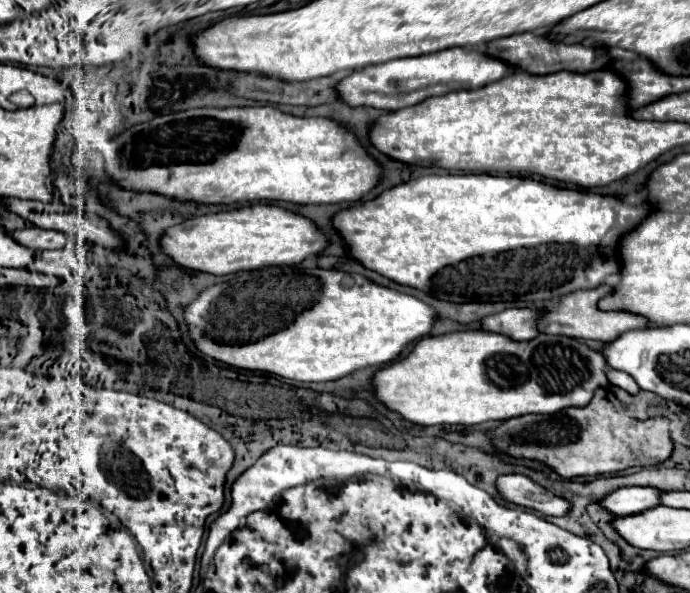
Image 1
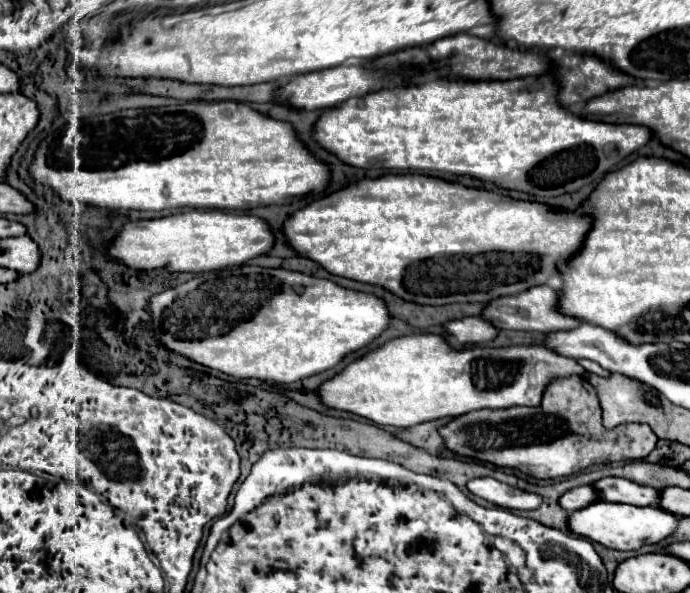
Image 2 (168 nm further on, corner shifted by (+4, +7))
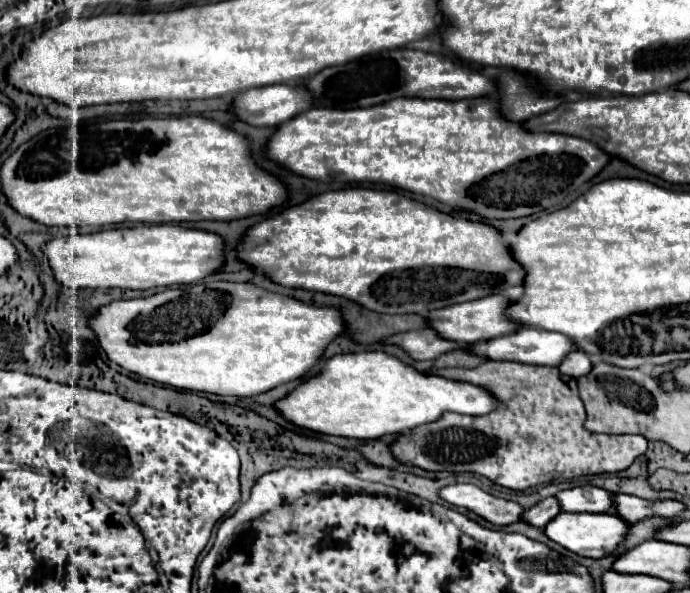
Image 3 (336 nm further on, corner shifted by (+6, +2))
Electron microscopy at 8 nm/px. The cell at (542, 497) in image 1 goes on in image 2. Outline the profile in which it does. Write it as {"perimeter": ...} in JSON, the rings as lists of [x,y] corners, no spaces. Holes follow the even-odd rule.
{"perimeter":[[[488,476],[468,480],[466,488],[472,494],[488,500],[490,504],[496,504],[506,510],[534,510],[542,504],[542,498],[538,494],[528,494],[524,490],[512,488],[512,486],[502,484],[494,478],[488,478]]]}

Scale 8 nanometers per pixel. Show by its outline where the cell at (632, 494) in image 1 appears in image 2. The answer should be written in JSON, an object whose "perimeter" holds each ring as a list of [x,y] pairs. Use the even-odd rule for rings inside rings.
{"perimeter":[[[580,486],[580,488],[572,488],[568,492],[564,492],[558,500],[560,508],[564,508],[566,512],[574,512],[578,508],[586,508],[588,504],[596,502],[596,494],[594,488],[590,486]]]}

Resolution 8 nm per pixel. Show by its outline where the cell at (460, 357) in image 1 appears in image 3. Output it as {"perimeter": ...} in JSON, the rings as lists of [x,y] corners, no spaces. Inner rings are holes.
{"perimeter":[[[362,351],[334,355],[316,377],[298,385],[288,397],[276,401],[274,407],[294,425],[314,433],[378,439],[382,435],[406,433],[418,425],[438,421],[446,411],[486,415],[498,405],[500,401],[496,401],[496,397],[482,385],[428,375],[384,351]]]}

